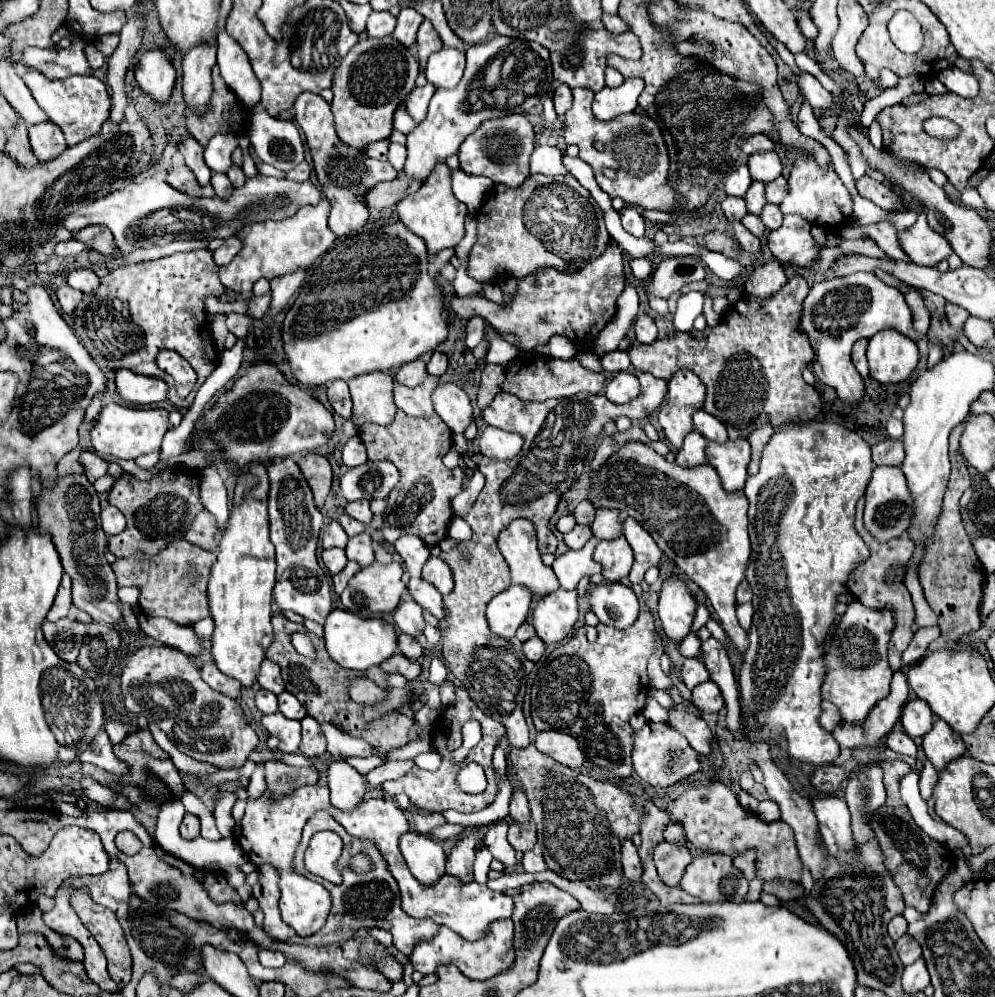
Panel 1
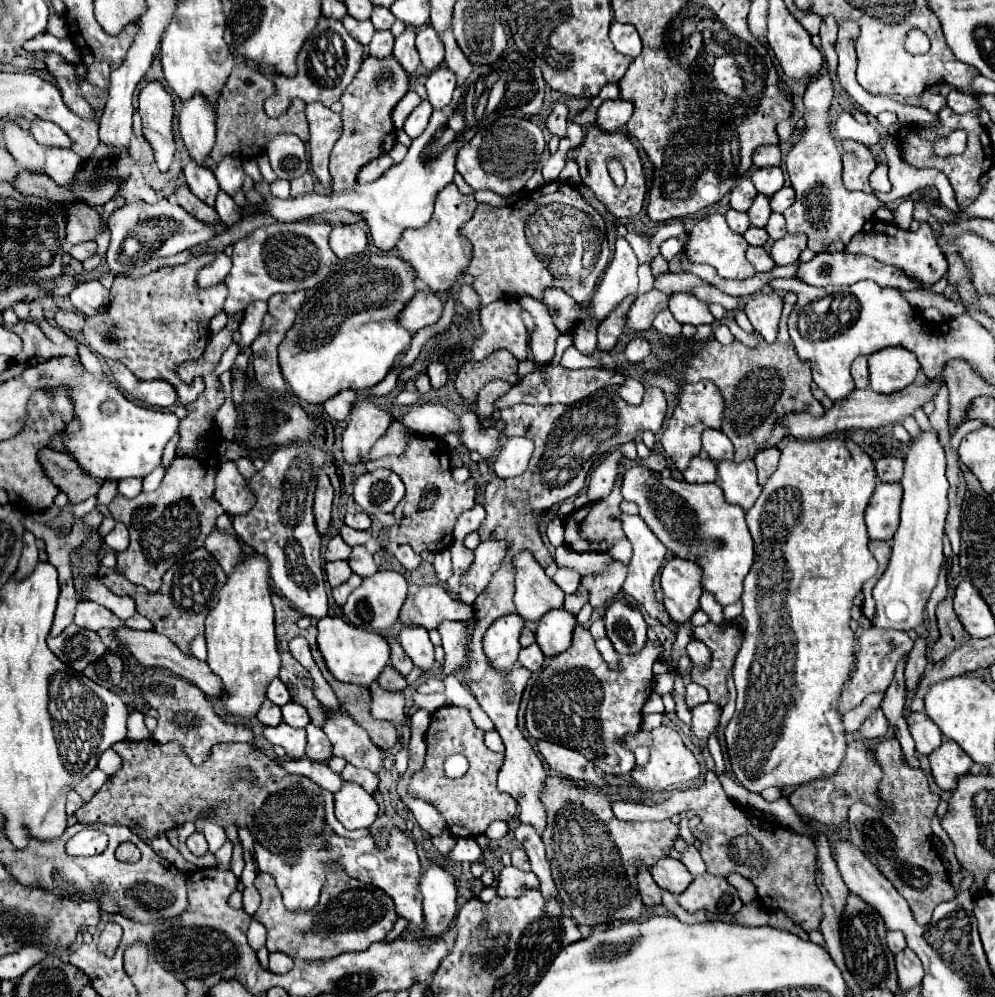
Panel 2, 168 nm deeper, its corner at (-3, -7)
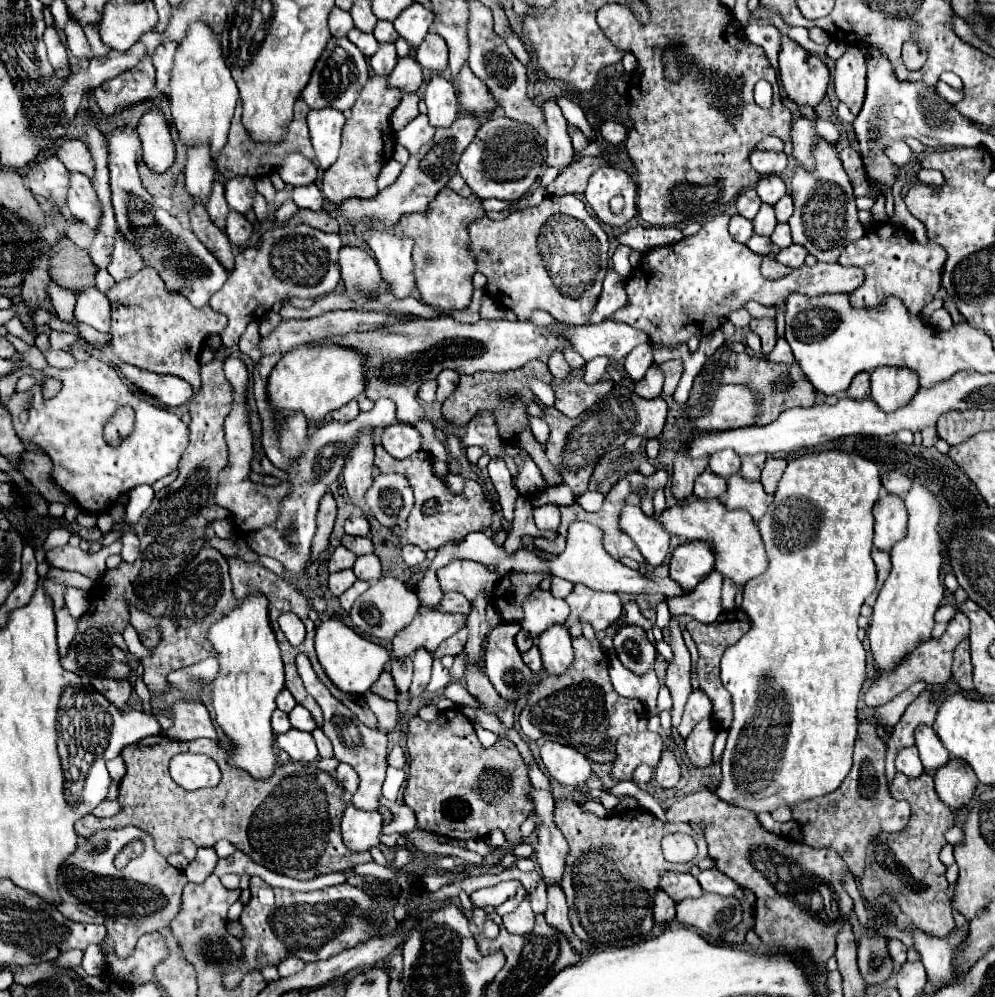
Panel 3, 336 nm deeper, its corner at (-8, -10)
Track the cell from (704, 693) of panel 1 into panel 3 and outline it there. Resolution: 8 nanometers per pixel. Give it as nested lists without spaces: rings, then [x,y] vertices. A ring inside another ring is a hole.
[[[706,718],[694,726],[694,732],[686,738],[686,754],[692,764],[706,766],[712,762],[712,744],[716,738],[714,720]]]

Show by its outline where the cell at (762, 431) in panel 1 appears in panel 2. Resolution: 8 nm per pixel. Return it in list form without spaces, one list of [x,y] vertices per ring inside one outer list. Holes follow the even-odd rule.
[[[769,447],[769,449],[763,449],[761,453],[757,453],[755,465],[757,465],[757,473],[759,473],[759,485],[767,483],[767,479],[777,469],[777,463],[779,463],[779,449],[777,447]]]

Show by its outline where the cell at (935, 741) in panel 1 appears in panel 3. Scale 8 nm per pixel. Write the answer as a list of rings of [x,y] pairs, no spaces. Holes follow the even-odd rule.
[[[952,758],[948,764],[936,770],[934,782],[938,796],[946,806],[964,808],[972,800],[978,778],[974,772],[970,772],[970,768],[966,768],[966,764],[962,764],[962,760]]]

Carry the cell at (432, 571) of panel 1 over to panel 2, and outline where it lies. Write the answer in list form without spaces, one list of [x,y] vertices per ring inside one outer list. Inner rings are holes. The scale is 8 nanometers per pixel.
[[[439,583],[421,585],[413,595],[407,597],[401,607],[401,625],[423,627],[427,631],[437,629],[443,621],[471,621],[473,607],[457,603]]]

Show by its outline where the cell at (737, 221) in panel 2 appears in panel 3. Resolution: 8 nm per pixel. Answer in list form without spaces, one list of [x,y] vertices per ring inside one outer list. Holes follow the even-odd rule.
[[[732,216],[730,218],[730,236],[736,240],[736,242],[742,242],[746,244],[748,238],[754,234],[754,228],[752,228],[752,222],[742,218],[742,216]]]

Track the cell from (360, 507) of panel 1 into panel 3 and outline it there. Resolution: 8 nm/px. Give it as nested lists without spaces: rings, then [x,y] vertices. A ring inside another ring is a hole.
[[[352,516],[346,520],[346,534],[352,536],[368,536],[370,532],[370,522],[364,516]]]

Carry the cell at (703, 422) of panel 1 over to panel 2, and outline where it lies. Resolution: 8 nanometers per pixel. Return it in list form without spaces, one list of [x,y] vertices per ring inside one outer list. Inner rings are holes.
[[[707,429],[703,433],[703,451],[713,463],[733,461],[733,443],[723,431]]]

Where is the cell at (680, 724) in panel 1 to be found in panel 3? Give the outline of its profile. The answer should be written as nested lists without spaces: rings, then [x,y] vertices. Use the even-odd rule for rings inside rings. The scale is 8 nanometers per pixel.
[[[700,790],[680,798],[666,810],[668,822],[704,822],[704,834],[708,842],[708,854],[714,860],[716,868],[730,876],[740,888],[754,892],[756,910],[754,910],[754,930],[772,950],[794,952],[808,950],[818,966],[824,966],[830,956],[836,952],[836,934],[842,928],[844,920],[852,912],[852,898],[842,888],[842,874],[848,870],[844,860],[828,848],[810,848],[804,842],[794,842],[786,836],[772,834],[760,826],[754,818],[754,812],[738,806],[728,806],[718,798],[714,790]]]

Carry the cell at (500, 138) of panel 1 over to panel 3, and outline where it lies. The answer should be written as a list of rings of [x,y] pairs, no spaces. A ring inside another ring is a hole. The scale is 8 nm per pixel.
[[[496,116],[480,126],[478,134],[458,162],[458,172],[482,200],[520,200],[536,186],[542,174],[544,156],[546,146],[536,128],[530,128],[530,124],[518,124],[506,116]]]

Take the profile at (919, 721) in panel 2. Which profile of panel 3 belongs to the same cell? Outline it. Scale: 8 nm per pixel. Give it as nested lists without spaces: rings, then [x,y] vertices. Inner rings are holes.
[[[932,726],[918,728],[918,732],[914,732],[914,738],[916,748],[920,750],[920,760],[926,770],[936,770],[950,760],[950,752],[942,748],[942,742],[938,740],[938,734],[934,732]]]

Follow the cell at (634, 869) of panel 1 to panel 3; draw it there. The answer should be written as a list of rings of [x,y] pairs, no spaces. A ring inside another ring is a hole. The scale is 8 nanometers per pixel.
[[[656,890],[656,894],[654,894],[654,920],[656,922],[670,922],[676,916],[674,908],[676,908],[674,900],[664,890]]]

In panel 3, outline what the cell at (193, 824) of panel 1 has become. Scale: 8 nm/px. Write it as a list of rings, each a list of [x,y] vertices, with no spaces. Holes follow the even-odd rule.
[[[198,848],[196,858],[188,864],[184,874],[188,876],[190,882],[200,884],[200,882],[204,882],[212,874],[216,862],[218,862],[218,854],[216,854],[214,848]]]

